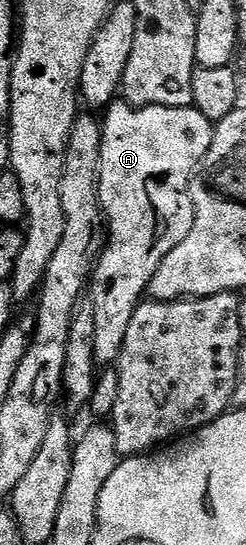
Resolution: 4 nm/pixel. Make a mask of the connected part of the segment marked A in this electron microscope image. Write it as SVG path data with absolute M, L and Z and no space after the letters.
M115 101L105 108L104 115L106 119L101 120L102 124L102 148L100 149L100 165L98 166L98 196L102 202L102 214L104 222L108 228L108 238L101 257L98 258L98 265L94 269L94 274L88 280L88 297L96 309L96 341L94 342L94 362L98 365L117 364L124 337L128 337L128 325L132 322L132 313L136 313L138 304L143 302L144 296L150 290L150 282L156 273L156 269L188 237L192 229L194 220L194 203L190 199L190 181L194 178L196 172L202 166L202 158L208 153L212 145L215 124L204 117L204 113L197 111L195 107L134 107L131 103L125 101Z

